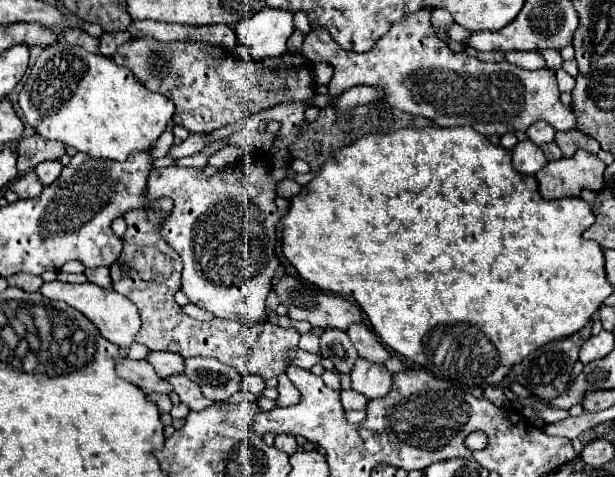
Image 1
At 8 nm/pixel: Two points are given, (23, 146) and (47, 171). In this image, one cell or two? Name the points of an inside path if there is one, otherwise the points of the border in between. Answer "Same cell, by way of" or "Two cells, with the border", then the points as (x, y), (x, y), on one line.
Two cells, with the border (35, 169), (35, 167), (38, 166), (38, 164), (41, 164), (45, 161), (60, 161)

